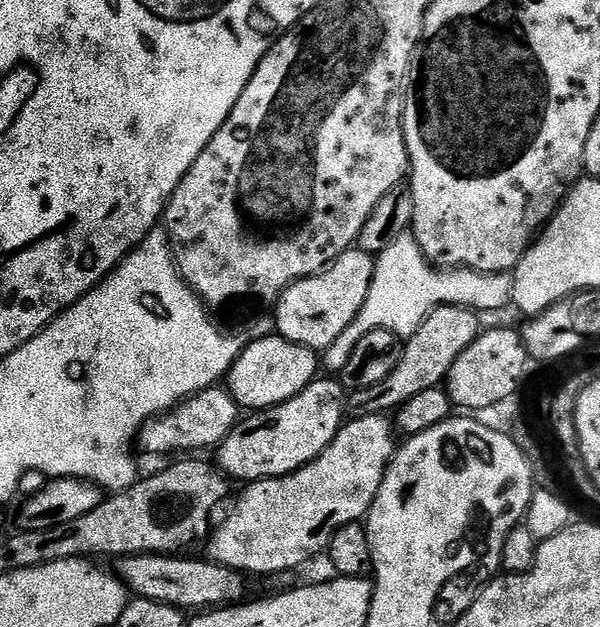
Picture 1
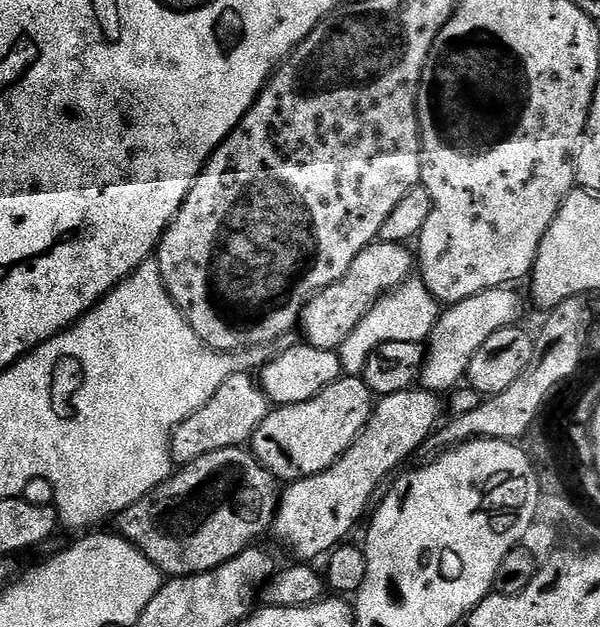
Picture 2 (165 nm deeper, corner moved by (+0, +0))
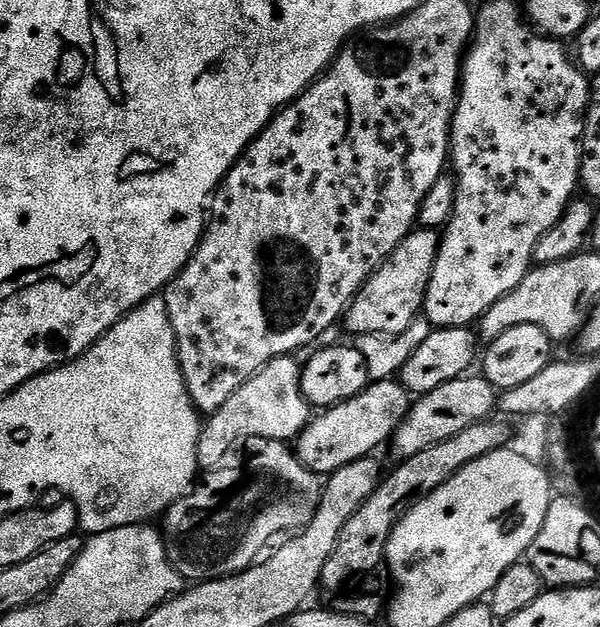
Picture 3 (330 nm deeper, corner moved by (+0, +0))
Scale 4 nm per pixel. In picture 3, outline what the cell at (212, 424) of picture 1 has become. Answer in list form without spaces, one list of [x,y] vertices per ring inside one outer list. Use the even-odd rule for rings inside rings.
[[[280,356],[272,360],[254,378],[250,378],[216,412],[211,413],[203,421],[200,429],[200,441],[198,442],[197,465],[204,470],[216,470],[221,467],[224,455],[235,446],[236,443],[249,440],[283,440],[285,442],[295,441],[296,437],[303,432],[310,419],[310,405],[305,400],[300,389],[301,365],[295,364],[292,356]]]

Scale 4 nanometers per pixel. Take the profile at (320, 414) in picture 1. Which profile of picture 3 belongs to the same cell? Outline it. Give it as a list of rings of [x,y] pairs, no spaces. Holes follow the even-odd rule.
[[[395,379],[378,380],[354,398],[321,411],[317,418],[309,419],[303,432],[294,441],[294,451],[302,463],[317,474],[331,474],[342,466],[353,464],[373,455],[375,448],[389,443],[396,427],[408,416],[410,393]]]

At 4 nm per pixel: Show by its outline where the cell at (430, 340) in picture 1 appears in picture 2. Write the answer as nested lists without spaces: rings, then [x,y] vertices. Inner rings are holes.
[[[512,286],[488,288],[462,302],[447,305],[441,311],[438,322],[426,341],[424,369],[420,372],[419,387],[437,394],[448,394],[452,389],[461,387],[474,354],[482,350],[486,338],[498,334],[498,330],[513,327],[519,321],[516,319],[524,304],[514,289]]]

